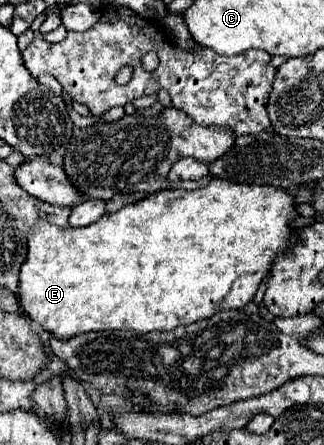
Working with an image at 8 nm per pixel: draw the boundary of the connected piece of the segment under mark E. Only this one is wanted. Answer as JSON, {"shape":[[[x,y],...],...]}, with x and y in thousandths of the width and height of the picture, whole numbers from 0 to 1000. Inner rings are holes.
{"shape":[[[667,398],[623,425],[568,429],[568,425],[506,425],[481,429],[438,452],[420,452],[407,461],[389,461],[364,479],[327,479],[309,497],[272,506],[272,510],[173,510],[148,497],[111,501],[86,519],[86,573],[62,604],[62,636],[56,636],[56,685],[68,703],[111,730],[123,730],[136,744],[160,748],[173,762],[222,762],[253,748],[278,744],[364,744],[395,739],[420,748],[463,748],[463,744],[531,744],[556,730],[586,730],[599,721],[617,721],[630,712],[654,712],[660,703],[698,699],[698,694],[741,694],[765,676],[778,676],[790,645],[809,636],[809,627],[827,618],[840,582],[889,564],[895,551],[914,542],[914,524],[889,510],[901,492],[914,488],[914,452],[901,438],[889,438],[877,425],[840,425],[840,420],[790,420],[790,416],[753,416],[753,411],[704,411],[673,407]]]}

